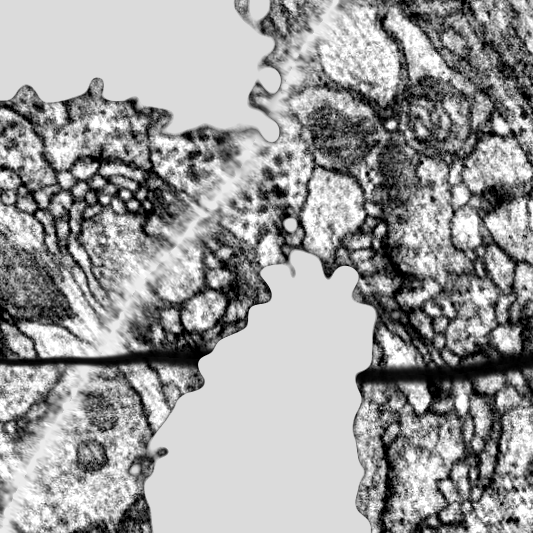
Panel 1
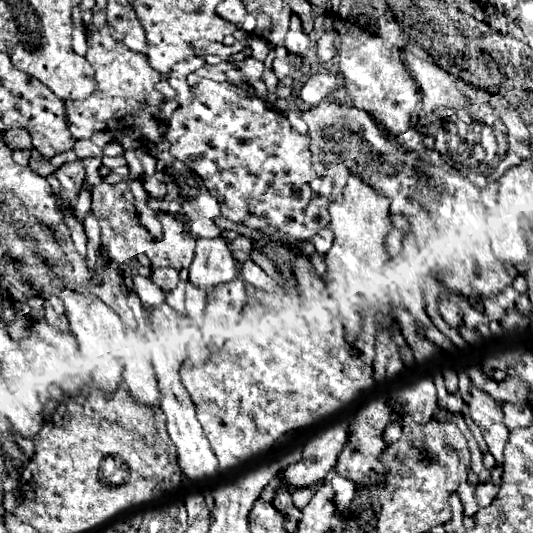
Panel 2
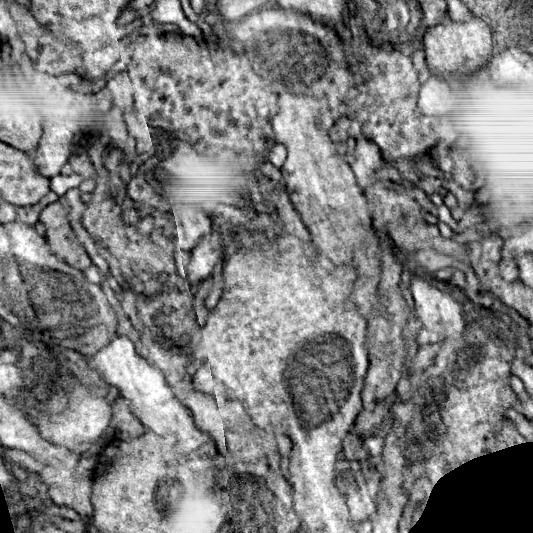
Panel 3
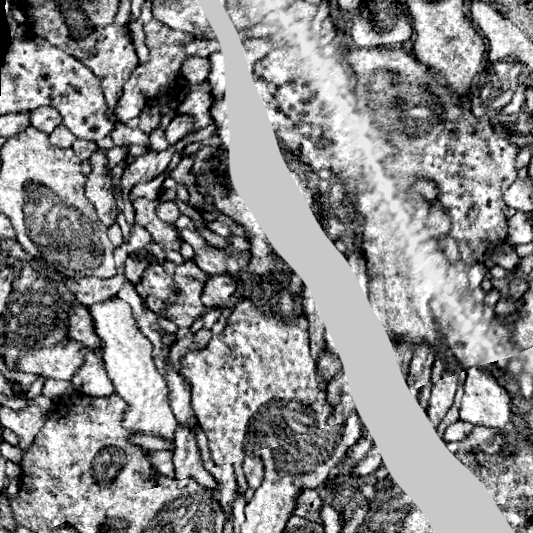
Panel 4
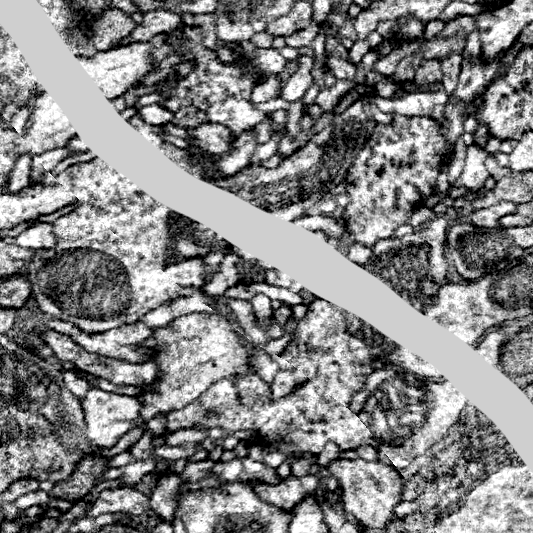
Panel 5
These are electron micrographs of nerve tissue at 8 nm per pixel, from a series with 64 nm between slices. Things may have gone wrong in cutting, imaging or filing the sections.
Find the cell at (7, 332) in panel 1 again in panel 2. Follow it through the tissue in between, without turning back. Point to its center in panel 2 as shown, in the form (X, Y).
(54, 312)

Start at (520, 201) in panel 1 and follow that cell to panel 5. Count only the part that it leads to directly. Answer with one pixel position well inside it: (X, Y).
(308, 528)

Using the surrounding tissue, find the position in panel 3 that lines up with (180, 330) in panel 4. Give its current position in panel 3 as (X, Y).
(182, 351)

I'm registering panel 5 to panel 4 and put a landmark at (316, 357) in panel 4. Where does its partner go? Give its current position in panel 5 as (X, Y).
(177, 309)

